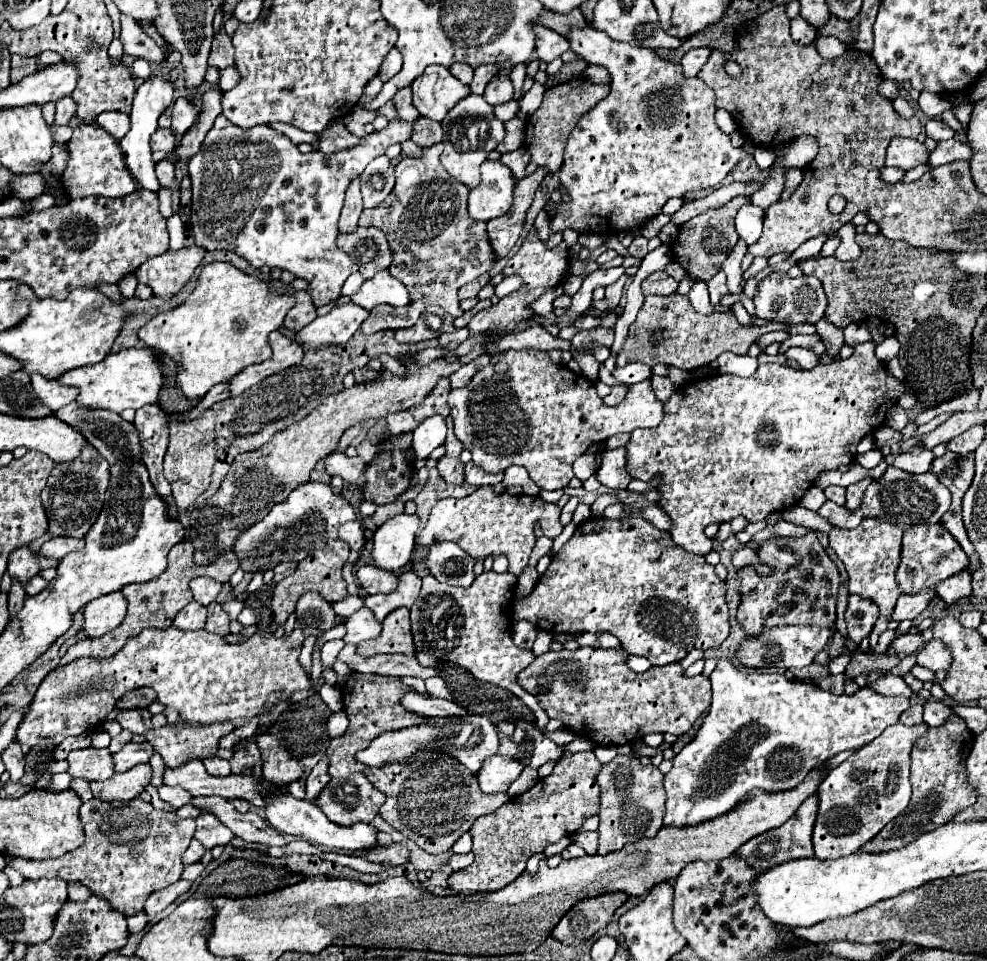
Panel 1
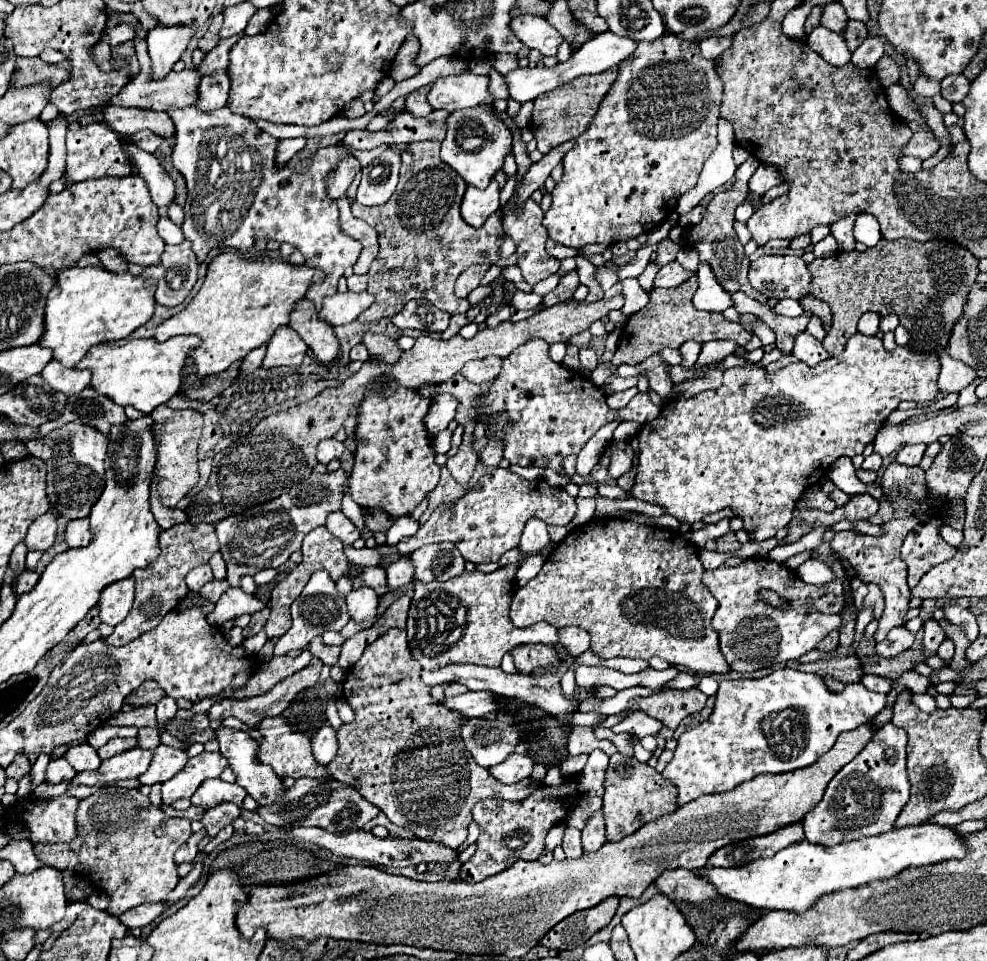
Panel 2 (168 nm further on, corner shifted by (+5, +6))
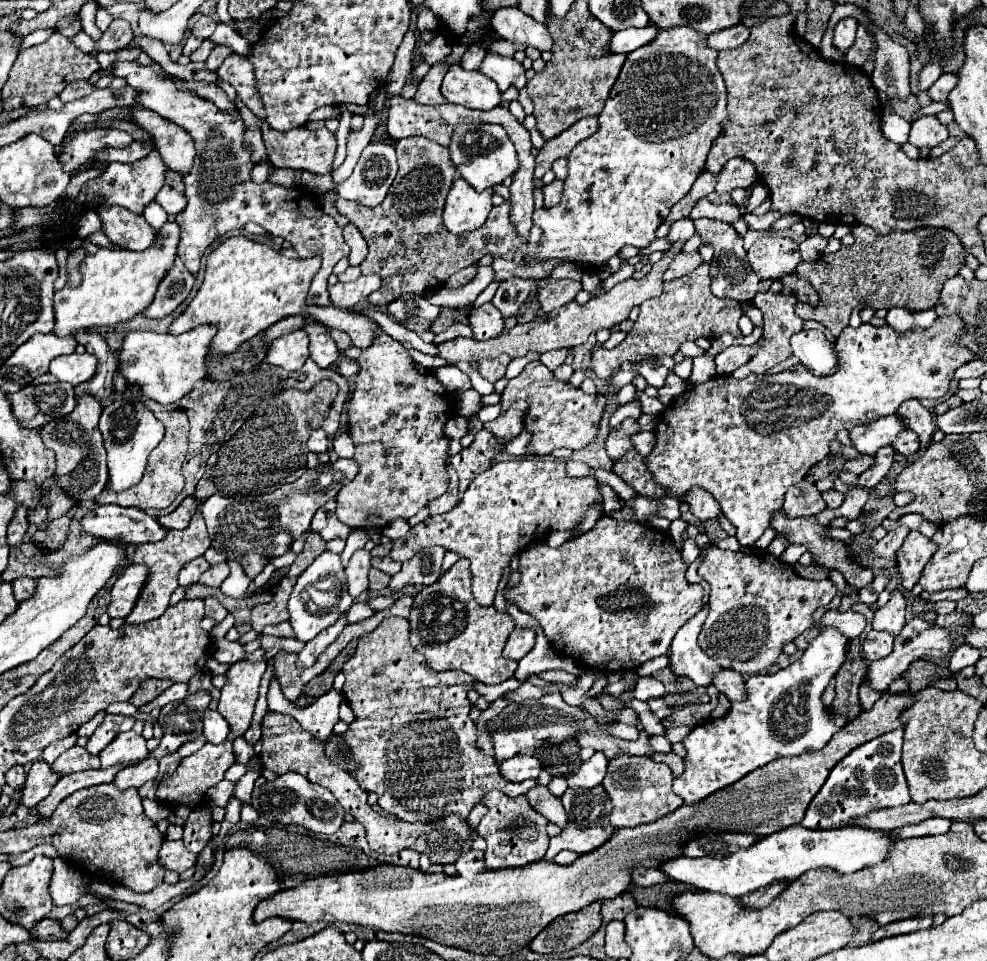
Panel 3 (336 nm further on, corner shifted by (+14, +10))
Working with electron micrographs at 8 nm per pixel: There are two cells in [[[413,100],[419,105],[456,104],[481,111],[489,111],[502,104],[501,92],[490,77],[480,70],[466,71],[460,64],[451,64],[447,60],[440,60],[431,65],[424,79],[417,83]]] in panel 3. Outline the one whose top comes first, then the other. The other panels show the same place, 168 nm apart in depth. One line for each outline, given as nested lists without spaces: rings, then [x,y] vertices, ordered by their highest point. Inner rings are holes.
[[[440,60],[431,65],[424,79],[417,83],[417,91],[413,100],[419,105],[442,105],[446,104],[446,100],[440,92],[443,79],[451,63],[447,60]]]
[[[451,64],[444,76],[440,92],[446,104],[489,111],[501,106],[501,92],[496,83],[480,70],[466,71],[460,64]]]

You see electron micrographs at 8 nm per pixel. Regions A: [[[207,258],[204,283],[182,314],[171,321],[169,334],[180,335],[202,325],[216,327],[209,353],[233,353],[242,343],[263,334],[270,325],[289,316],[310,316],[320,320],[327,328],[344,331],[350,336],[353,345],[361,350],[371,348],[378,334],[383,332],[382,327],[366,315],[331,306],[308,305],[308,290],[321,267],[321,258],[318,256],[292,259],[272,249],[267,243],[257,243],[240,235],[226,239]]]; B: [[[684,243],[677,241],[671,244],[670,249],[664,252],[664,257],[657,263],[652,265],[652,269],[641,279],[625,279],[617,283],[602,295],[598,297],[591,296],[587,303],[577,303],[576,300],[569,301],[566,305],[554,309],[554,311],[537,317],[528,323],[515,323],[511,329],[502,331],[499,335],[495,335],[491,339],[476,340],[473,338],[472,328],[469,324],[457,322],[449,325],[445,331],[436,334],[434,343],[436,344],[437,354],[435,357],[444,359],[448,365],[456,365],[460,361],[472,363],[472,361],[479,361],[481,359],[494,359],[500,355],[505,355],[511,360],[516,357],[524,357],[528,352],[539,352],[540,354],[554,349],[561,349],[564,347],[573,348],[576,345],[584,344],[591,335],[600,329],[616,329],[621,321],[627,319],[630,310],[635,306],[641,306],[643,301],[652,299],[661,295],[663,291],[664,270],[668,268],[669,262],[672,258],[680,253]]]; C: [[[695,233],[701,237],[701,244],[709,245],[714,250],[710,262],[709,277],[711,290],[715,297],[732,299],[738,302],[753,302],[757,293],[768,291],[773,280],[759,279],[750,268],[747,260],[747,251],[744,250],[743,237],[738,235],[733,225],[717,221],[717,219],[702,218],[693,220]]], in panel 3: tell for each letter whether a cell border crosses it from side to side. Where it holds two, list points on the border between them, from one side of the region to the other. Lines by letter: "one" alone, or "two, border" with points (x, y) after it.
A: one
B: two, border (472, 338), (449, 338), (436, 344)
C: one

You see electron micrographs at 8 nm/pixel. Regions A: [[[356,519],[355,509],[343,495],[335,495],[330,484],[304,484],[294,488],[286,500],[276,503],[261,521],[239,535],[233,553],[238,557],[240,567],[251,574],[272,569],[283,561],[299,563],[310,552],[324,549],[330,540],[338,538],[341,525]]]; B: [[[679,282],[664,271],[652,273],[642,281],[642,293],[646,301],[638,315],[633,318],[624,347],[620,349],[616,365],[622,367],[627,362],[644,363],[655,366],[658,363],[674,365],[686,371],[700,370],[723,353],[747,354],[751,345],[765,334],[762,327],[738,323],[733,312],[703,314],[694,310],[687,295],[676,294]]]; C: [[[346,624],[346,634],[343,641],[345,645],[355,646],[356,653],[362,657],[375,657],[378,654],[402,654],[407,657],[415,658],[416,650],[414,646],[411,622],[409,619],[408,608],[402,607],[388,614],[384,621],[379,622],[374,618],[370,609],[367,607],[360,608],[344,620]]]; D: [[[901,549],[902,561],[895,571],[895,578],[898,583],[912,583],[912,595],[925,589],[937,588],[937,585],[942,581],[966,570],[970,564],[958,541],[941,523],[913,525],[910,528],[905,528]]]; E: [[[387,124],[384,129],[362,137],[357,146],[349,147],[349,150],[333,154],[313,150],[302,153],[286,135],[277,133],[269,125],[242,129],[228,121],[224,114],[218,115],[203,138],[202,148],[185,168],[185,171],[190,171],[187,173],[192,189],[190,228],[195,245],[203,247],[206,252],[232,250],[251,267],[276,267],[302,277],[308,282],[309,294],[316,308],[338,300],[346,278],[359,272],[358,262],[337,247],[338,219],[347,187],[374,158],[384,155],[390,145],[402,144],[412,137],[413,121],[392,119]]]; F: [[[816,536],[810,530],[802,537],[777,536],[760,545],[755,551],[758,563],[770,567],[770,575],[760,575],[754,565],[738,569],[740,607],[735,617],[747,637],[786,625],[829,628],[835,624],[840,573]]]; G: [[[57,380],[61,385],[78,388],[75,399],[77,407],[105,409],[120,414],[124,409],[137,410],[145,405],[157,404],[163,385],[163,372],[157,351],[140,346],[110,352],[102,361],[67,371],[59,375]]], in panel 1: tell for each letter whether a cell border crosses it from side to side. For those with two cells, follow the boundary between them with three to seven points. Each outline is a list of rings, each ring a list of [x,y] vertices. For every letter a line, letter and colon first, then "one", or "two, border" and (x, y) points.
A: one
B: two, border (674, 293), (667, 295), (650, 294), (646, 296)
C: two, border (381, 622), (381, 630), (374, 638), (363, 640), (355, 646)
D: one
E: one
F: one
G: one

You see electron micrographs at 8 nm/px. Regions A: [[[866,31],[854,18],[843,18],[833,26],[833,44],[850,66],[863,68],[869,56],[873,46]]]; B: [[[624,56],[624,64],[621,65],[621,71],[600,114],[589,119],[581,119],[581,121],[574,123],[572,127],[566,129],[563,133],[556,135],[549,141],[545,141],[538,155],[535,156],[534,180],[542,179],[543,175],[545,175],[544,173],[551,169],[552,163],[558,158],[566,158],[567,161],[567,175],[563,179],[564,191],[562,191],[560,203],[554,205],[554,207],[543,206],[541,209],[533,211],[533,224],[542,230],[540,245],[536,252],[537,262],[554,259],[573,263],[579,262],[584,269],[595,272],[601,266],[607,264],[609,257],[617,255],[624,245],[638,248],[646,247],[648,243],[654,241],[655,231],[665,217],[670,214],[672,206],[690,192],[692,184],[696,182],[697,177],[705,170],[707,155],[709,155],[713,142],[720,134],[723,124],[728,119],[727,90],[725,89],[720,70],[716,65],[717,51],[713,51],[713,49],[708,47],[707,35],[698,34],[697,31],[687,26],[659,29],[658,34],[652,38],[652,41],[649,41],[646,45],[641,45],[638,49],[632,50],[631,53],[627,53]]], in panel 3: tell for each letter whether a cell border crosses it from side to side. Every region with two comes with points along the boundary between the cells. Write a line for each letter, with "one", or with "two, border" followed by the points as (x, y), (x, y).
A: two, border (859, 24), (855, 30), (852, 43), (842, 53)
B: two, border (597, 116), (595, 130), (584, 137), (567, 154), (566, 158)

